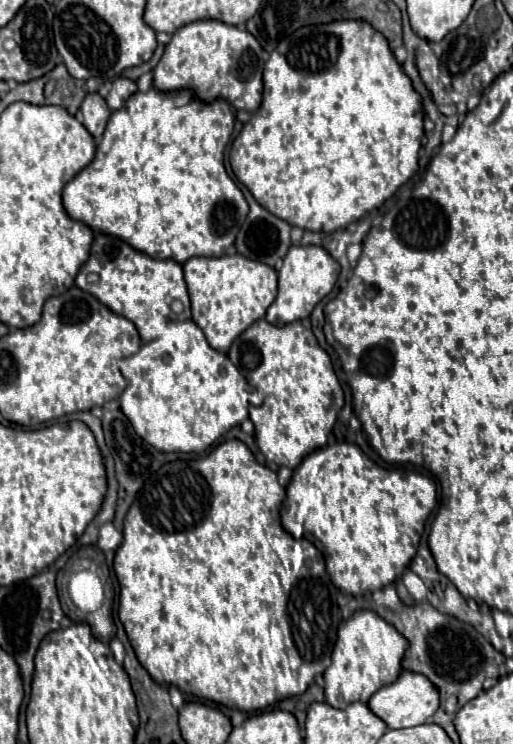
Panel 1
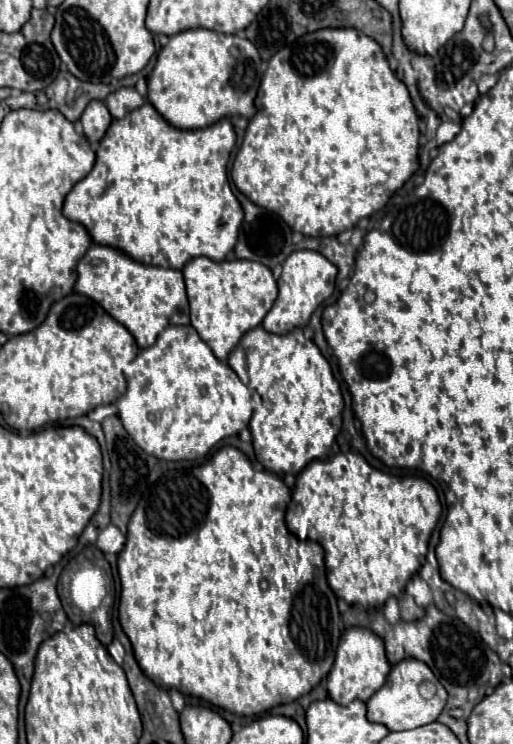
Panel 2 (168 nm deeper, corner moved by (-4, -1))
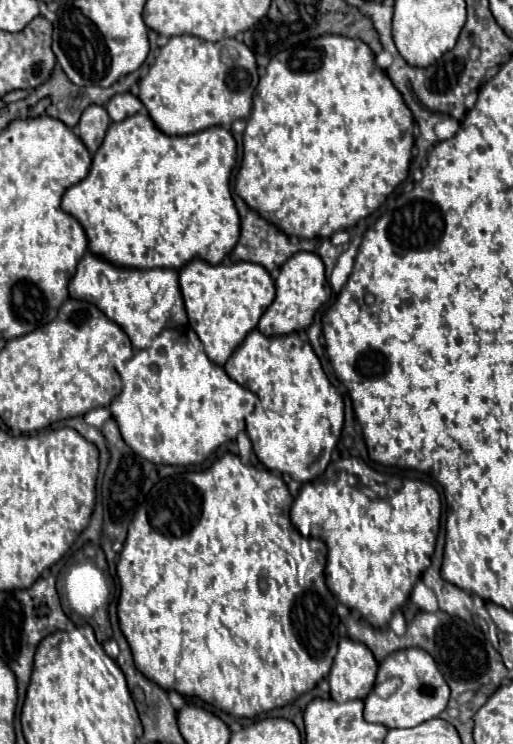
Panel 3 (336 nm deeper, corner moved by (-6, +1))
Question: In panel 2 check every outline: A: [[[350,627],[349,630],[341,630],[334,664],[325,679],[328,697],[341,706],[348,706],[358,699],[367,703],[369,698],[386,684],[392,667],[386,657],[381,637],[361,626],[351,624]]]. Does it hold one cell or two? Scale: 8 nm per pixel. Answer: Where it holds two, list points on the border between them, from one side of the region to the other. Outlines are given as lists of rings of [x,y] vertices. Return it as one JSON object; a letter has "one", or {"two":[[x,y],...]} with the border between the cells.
{"A":"one"}

